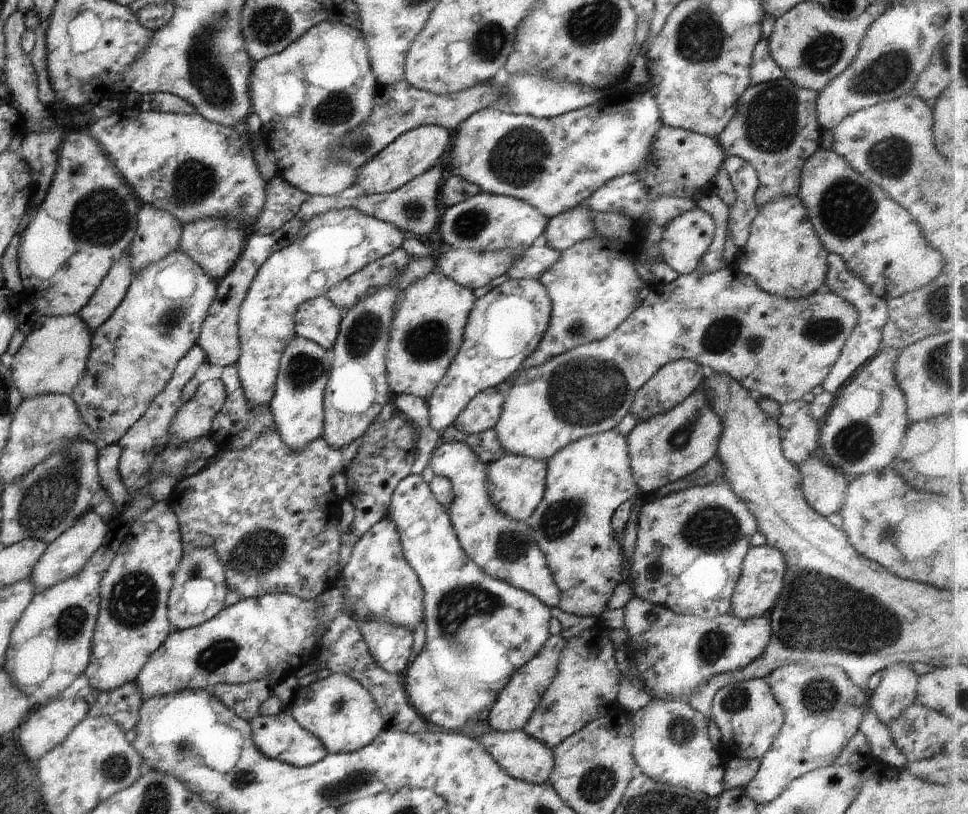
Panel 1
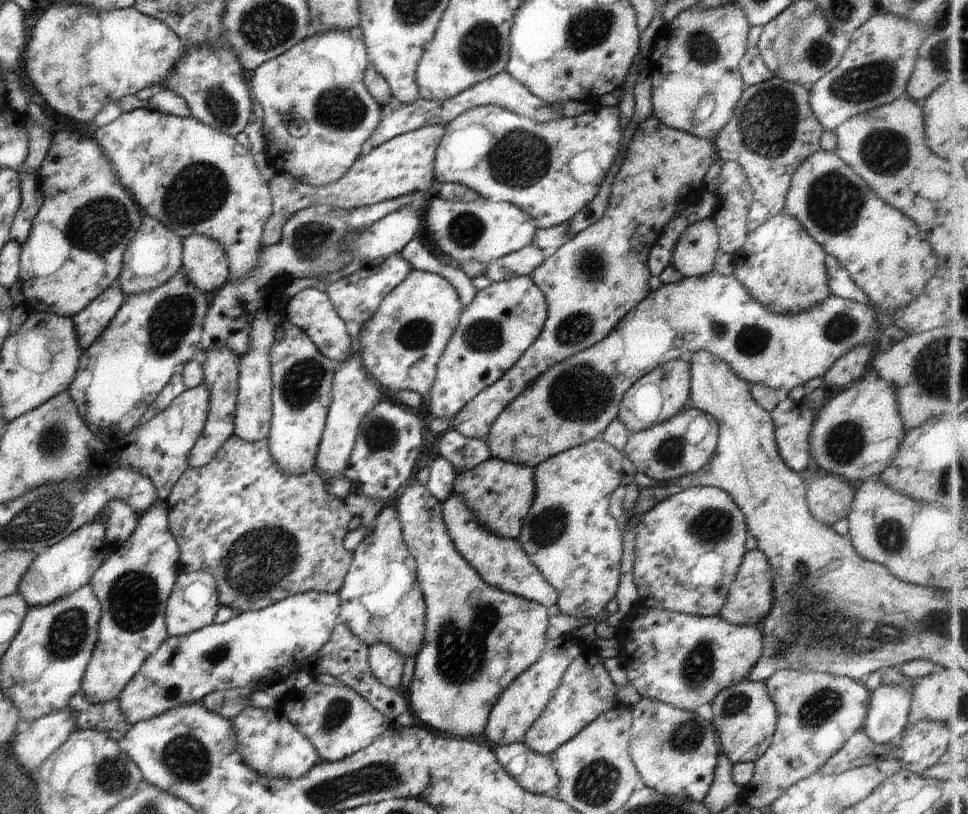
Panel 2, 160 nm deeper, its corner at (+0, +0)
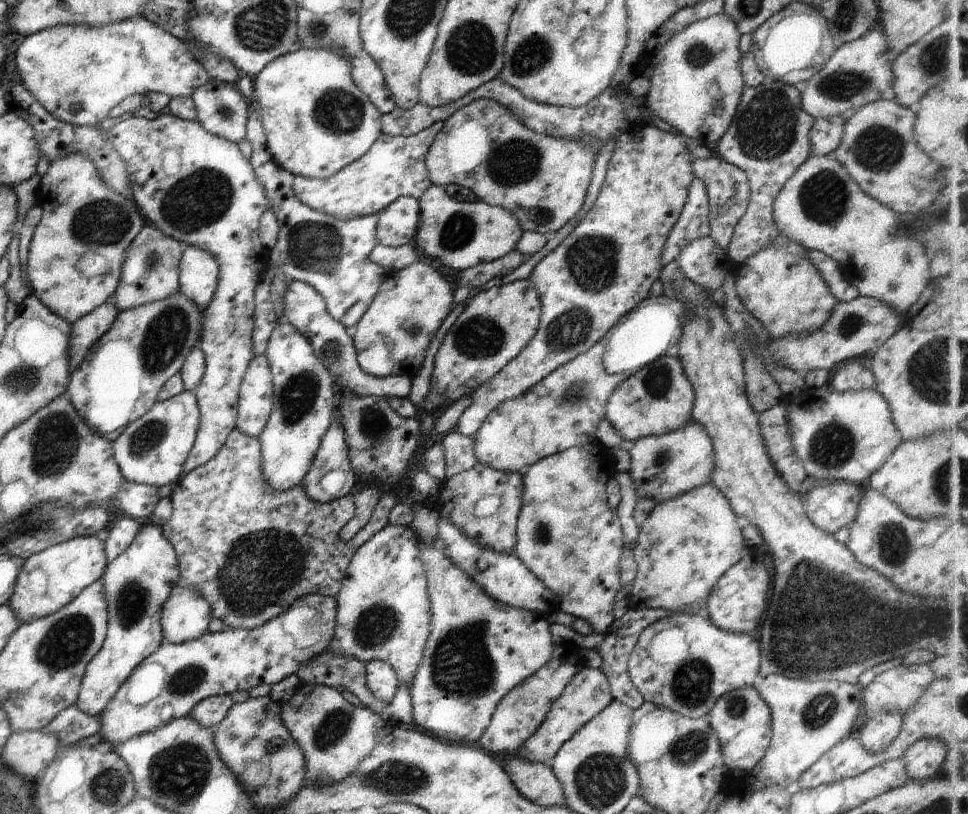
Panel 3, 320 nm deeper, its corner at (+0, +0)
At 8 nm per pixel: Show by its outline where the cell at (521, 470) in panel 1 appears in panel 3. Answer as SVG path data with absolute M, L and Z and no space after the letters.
M478 462L474 468L446 478L440 492L440 502L435 502L439 514L446 514L467 537L482 547L499 553L515 554L517 522L522 506L523 480L520 473L502 472Z

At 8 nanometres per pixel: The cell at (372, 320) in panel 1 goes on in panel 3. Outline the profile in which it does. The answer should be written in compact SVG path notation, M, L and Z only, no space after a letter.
M334 414L332 424L322 437L320 448L316 451L312 466L308 469L306 476L301 482L304 485L306 494L316 502L329 503L338 497L348 494L348 490L353 486L342 486L342 489L336 494L324 494L318 490L322 478L330 472L350 472L352 470L351 460L349 459L348 447L345 441L345 432L343 429L343 417Z

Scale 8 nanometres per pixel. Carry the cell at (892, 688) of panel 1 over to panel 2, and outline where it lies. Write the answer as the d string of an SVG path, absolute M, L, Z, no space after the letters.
M880 685L872 692L862 730L879 745L899 739L907 726L911 700L910 689L901 685Z

